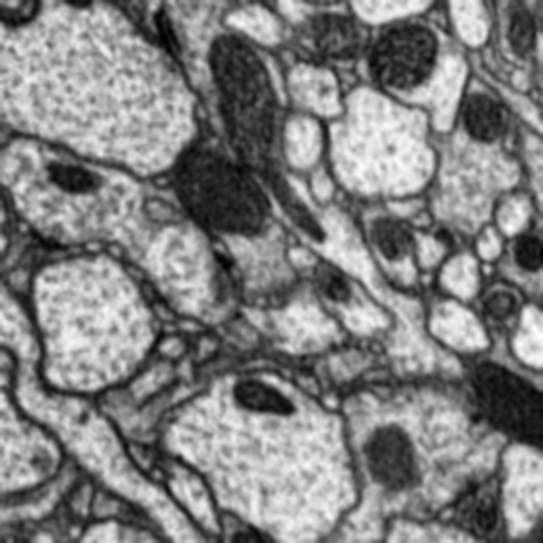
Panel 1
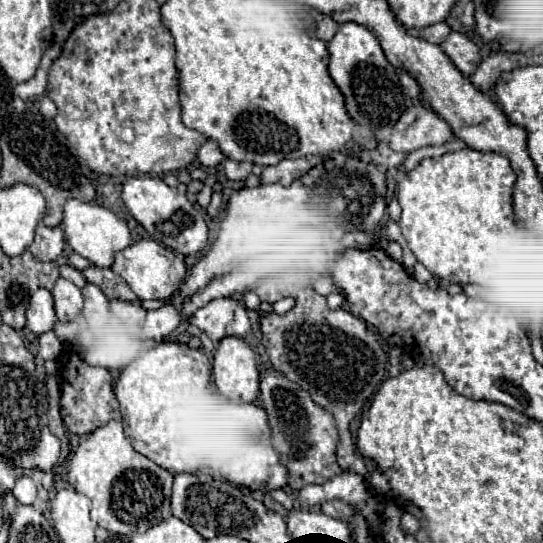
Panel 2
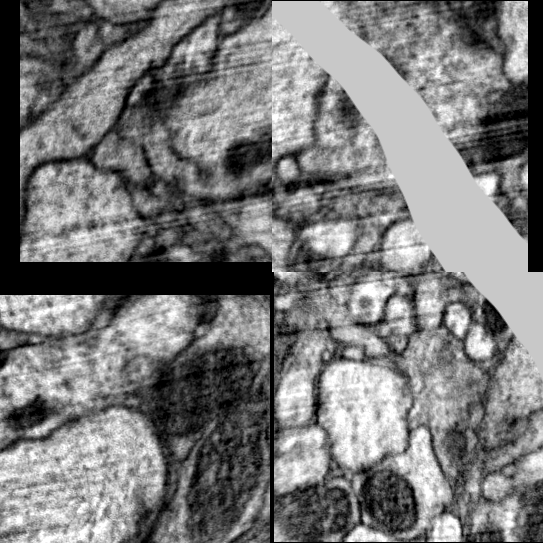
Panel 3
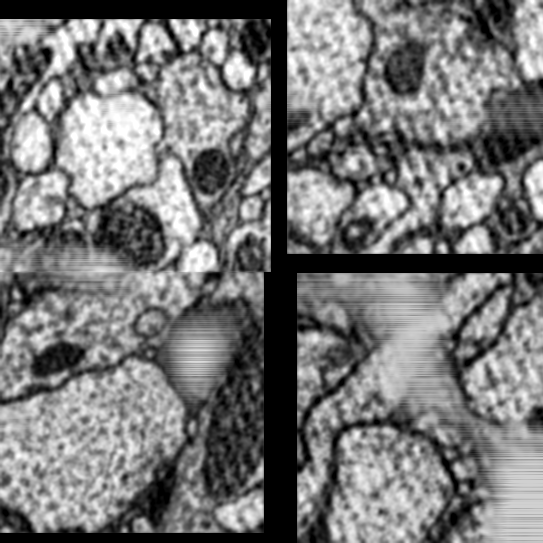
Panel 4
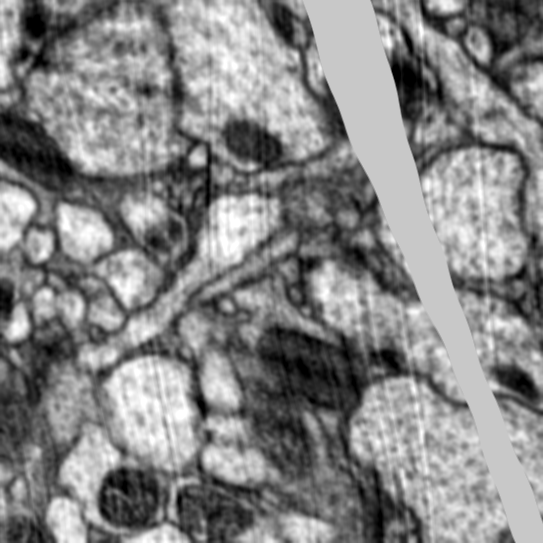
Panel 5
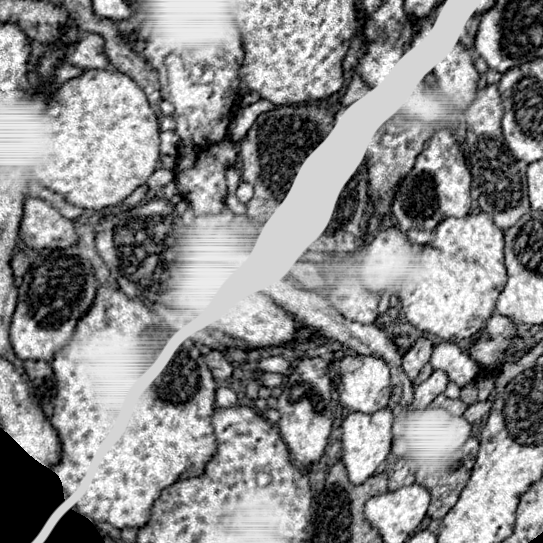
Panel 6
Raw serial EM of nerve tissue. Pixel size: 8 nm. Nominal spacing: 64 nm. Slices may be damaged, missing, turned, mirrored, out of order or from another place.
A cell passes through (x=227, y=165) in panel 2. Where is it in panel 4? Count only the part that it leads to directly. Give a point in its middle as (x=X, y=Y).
(x=318, y=146)

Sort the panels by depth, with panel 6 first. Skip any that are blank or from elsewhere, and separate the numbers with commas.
6, 2, 5, 3, 4, 1

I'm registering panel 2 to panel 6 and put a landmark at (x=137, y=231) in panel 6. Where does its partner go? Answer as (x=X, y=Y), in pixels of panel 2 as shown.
(x=370, y=194)

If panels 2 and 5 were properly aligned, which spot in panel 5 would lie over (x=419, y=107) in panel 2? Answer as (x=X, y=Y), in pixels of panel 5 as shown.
(x=438, y=99)

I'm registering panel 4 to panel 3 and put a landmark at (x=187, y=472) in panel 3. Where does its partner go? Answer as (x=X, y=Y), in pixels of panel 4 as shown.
(x=205, y=420)

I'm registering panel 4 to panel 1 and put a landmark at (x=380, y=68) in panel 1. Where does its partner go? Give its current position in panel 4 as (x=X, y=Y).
(x=109, y=221)

